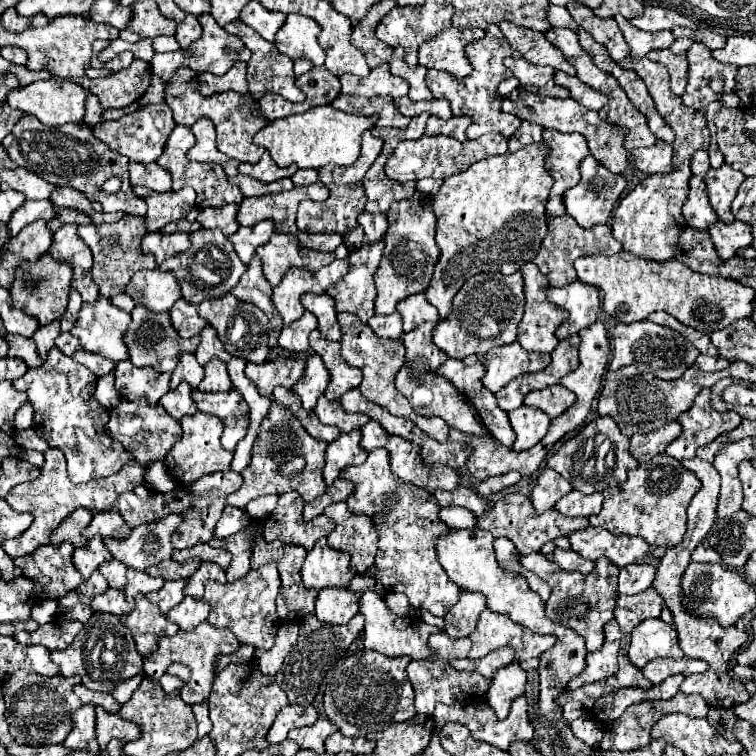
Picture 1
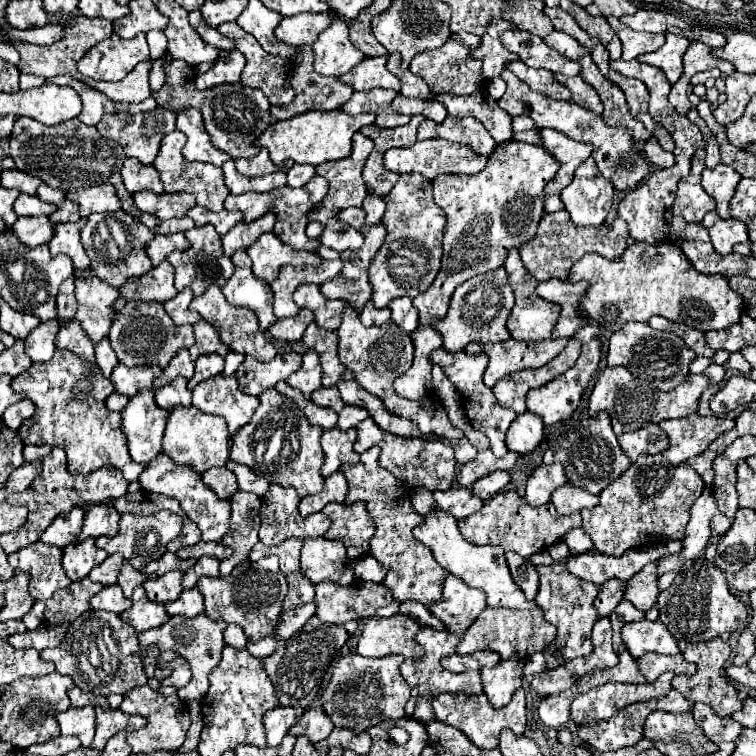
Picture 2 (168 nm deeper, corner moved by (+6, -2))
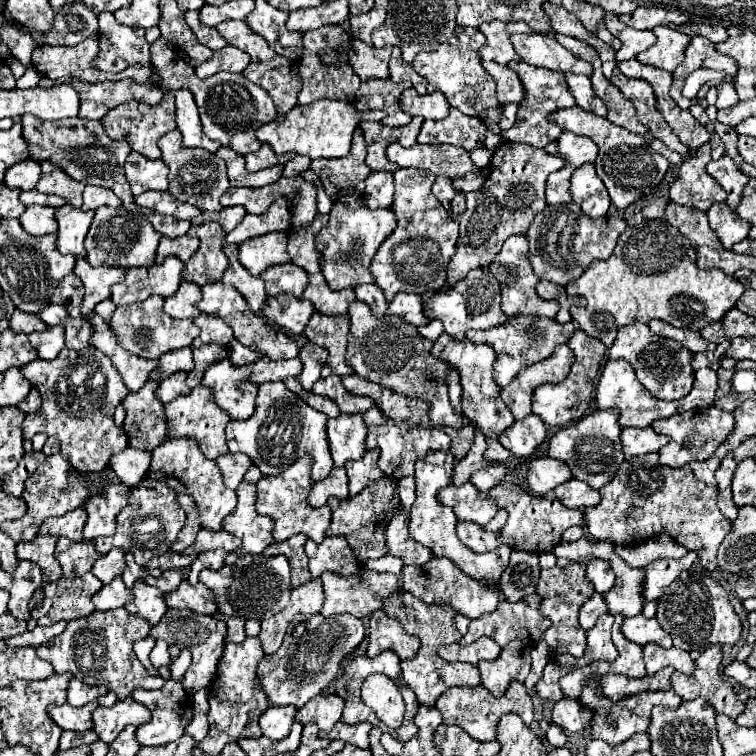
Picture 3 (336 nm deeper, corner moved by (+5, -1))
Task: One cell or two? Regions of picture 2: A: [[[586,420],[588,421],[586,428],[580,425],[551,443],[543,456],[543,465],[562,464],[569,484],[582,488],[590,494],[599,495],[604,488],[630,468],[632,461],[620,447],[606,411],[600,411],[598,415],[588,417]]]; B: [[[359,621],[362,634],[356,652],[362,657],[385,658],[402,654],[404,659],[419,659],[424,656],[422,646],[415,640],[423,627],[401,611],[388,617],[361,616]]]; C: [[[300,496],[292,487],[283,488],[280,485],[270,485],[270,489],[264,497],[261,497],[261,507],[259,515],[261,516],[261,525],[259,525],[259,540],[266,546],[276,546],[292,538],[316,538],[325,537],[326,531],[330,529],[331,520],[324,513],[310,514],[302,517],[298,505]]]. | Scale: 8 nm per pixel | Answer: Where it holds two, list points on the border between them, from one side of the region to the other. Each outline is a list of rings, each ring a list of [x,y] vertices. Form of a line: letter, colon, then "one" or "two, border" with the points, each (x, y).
A: one
B: one
C: one

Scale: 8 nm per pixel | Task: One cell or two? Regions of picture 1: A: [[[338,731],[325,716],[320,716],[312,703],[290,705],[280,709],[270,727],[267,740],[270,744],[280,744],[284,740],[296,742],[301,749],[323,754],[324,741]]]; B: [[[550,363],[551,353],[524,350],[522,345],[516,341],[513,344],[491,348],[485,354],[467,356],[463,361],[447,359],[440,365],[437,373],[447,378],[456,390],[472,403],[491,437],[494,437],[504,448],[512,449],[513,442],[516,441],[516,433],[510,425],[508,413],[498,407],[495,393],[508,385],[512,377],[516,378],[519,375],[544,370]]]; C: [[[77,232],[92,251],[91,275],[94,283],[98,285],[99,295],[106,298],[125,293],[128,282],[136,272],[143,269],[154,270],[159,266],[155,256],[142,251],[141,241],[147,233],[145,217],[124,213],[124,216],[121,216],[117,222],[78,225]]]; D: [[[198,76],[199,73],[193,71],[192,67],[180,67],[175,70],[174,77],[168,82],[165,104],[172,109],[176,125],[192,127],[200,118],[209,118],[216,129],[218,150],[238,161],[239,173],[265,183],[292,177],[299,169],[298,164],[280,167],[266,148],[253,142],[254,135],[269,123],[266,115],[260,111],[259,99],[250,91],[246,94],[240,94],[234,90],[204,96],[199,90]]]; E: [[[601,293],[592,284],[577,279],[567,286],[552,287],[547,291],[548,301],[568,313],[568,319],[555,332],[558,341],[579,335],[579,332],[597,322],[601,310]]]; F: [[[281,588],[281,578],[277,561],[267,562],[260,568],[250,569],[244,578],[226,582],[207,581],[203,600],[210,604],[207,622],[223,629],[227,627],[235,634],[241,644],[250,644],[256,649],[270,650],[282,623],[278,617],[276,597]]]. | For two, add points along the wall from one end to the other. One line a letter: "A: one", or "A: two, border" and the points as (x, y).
A: two, border (320, 716), (311, 725), (292, 729), (286, 735), (287, 738)
B: two, border (462, 362), (468, 365), (481, 363), (485, 367), (481, 382), (494, 393)
C: one
D: two, border (266, 150), (254, 163), (239, 163)
E: one
F: one

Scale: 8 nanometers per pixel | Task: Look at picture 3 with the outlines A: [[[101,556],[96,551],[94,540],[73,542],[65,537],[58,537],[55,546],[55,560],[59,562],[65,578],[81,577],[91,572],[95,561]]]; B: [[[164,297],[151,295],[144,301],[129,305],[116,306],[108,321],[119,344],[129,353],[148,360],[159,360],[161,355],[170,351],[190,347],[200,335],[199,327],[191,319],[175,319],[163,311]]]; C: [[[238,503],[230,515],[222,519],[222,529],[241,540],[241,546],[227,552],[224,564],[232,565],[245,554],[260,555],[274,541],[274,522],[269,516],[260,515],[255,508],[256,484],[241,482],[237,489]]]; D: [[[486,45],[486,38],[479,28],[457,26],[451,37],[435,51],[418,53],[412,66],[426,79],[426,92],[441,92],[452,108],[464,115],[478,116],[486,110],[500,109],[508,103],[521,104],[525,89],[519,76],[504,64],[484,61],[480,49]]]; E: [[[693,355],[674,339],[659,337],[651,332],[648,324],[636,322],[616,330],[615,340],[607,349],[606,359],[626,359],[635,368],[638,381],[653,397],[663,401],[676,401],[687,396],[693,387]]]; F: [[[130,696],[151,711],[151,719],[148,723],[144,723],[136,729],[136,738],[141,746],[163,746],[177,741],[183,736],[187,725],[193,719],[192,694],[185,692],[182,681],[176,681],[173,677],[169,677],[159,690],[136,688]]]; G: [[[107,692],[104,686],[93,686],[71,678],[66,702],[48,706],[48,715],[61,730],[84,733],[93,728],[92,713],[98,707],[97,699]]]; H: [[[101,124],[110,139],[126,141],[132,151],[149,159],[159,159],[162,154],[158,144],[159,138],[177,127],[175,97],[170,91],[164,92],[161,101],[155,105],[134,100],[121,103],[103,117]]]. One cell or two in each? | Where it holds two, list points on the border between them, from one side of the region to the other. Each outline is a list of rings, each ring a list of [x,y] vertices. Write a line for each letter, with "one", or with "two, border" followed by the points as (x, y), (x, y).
A: one
B: one
C: one
D: two, border (482, 60), (481, 66), (493, 79), (496, 97), (501, 106)
E: one
F: one
G: two, border (65, 702), (72, 706), (80, 706), (92, 701), (96, 702)
H: one

